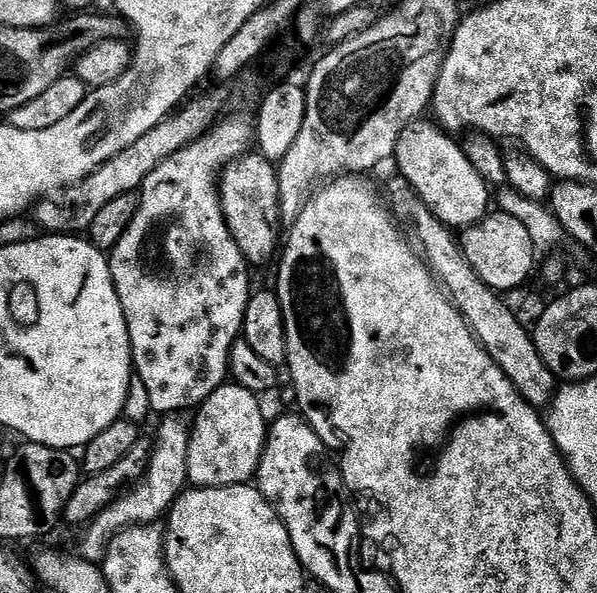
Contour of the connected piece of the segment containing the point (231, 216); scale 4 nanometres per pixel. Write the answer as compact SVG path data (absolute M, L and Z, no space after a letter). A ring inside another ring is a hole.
M253 152L238 158L225 168L219 183L221 192L221 211L225 214L225 223L239 244L250 267L265 266L278 257L283 246L283 219L281 214L280 178L278 167L272 161ZM278 249L278 250L277 250Z

